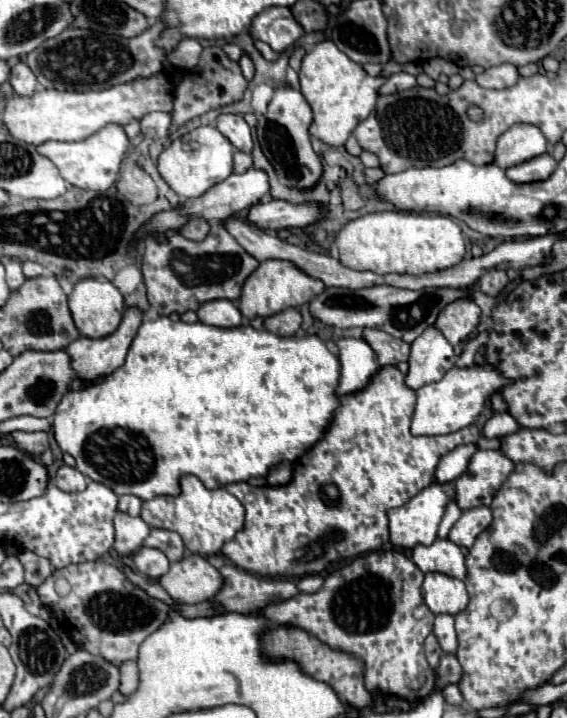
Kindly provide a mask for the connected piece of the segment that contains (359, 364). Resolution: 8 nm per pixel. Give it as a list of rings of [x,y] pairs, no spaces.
[[[339,338],[339,364],[341,364],[341,376],[337,384],[337,396],[359,392],[359,388],[367,386],[367,380],[379,372],[379,364],[375,360],[373,348],[363,338]]]

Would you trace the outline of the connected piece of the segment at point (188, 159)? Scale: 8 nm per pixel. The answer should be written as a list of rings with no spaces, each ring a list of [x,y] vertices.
[[[199,126],[185,136],[175,138],[159,156],[157,170],[163,180],[171,186],[171,190],[181,198],[199,198],[211,186],[223,182],[229,174],[233,174],[233,144],[215,128],[215,126]]]

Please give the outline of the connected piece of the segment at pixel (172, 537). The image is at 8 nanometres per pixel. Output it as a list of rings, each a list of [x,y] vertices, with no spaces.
[[[151,528],[151,534],[147,536],[147,540],[143,544],[149,548],[159,548],[169,558],[169,562],[177,562],[185,554],[185,546],[183,546],[181,536],[171,530]]]

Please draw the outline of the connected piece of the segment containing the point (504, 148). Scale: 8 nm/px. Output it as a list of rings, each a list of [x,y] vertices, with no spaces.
[[[513,124],[497,140],[495,164],[507,170],[515,164],[531,160],[547,150],[547,138],[533,124]]]

